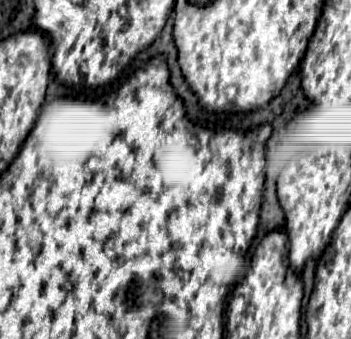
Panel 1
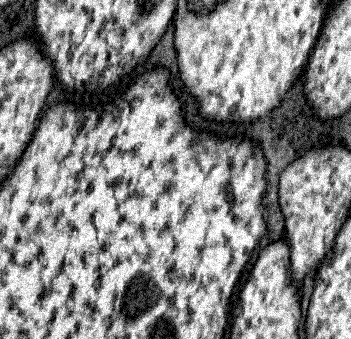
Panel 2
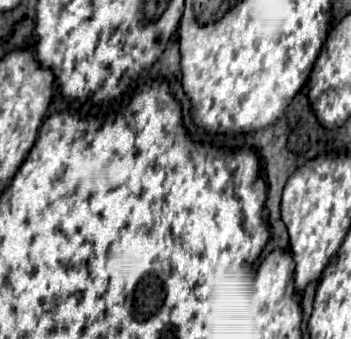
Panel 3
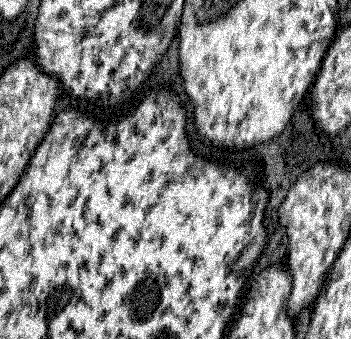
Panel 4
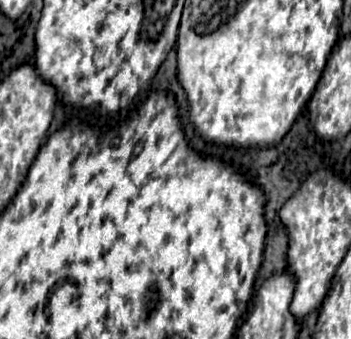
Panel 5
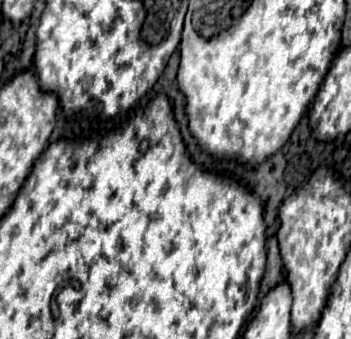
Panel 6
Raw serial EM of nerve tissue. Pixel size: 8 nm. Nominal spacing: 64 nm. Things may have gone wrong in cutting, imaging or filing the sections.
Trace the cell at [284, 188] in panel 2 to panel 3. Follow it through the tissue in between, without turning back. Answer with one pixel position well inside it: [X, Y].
[319, 205]

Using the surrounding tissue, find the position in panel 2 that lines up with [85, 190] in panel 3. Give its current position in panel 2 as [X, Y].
[82, 189]

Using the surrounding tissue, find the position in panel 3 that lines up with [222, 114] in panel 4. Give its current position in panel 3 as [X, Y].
[217, 109]

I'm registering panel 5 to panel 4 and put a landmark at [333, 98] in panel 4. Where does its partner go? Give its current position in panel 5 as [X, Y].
[331, 101]

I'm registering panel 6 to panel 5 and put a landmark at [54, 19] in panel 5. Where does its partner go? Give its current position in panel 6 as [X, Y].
[53, 20]

